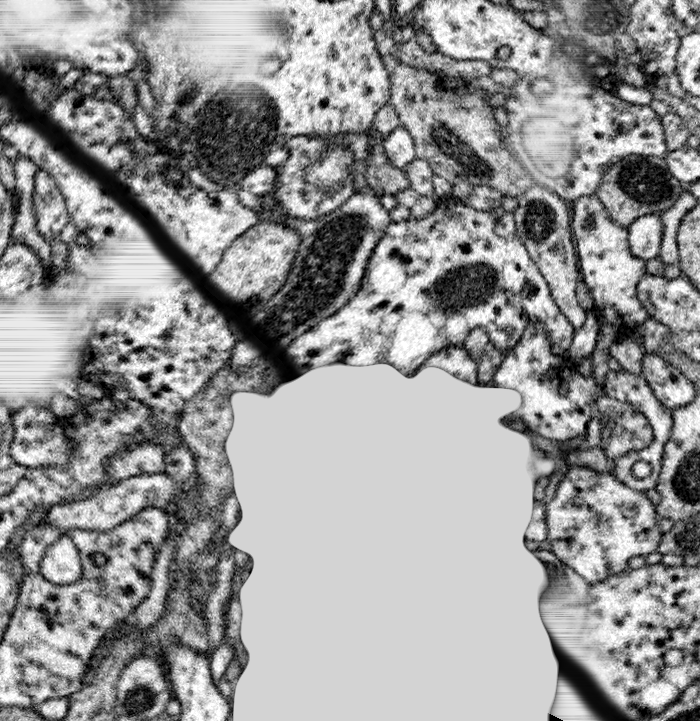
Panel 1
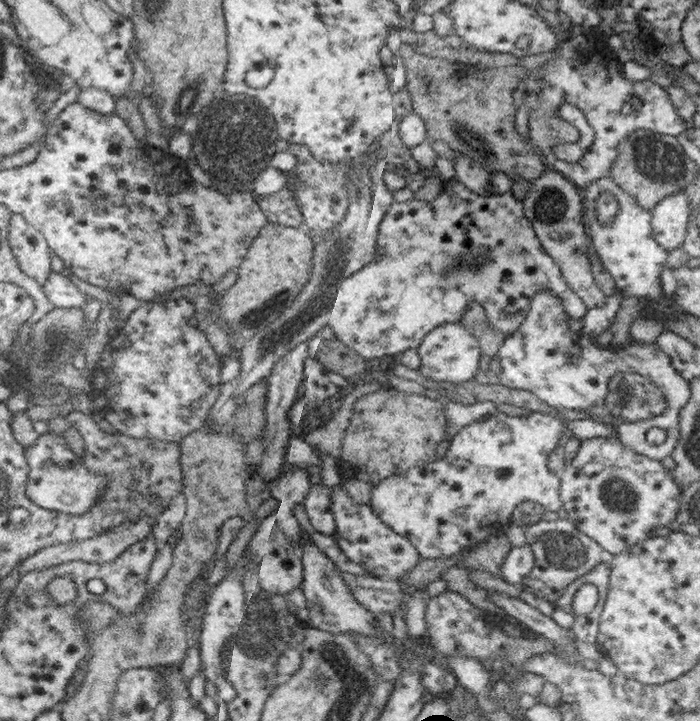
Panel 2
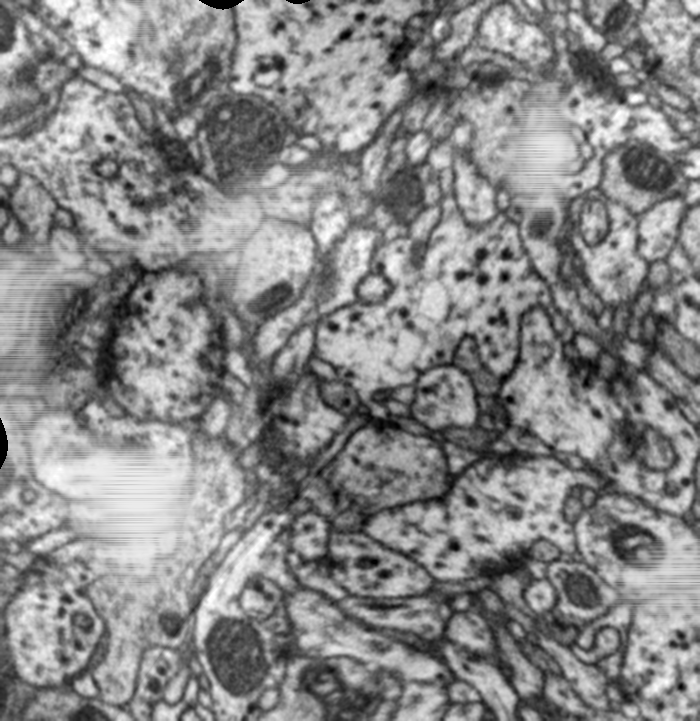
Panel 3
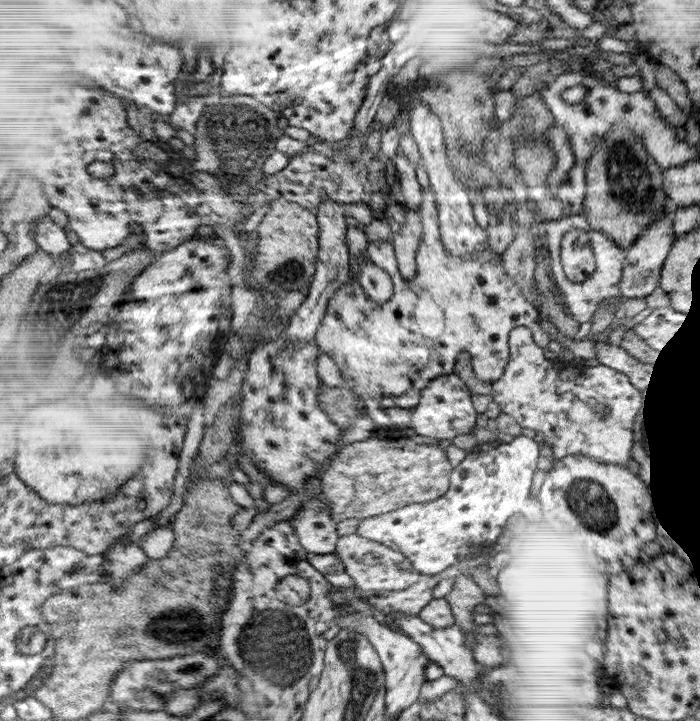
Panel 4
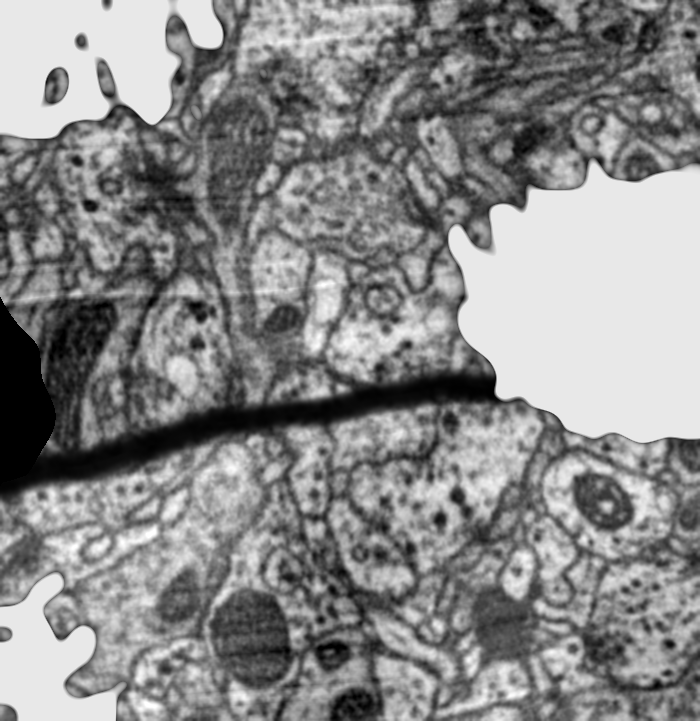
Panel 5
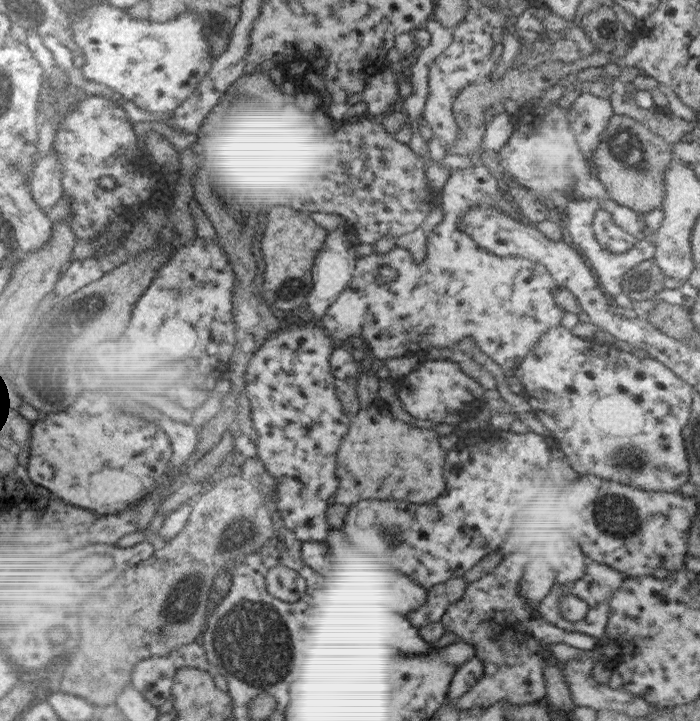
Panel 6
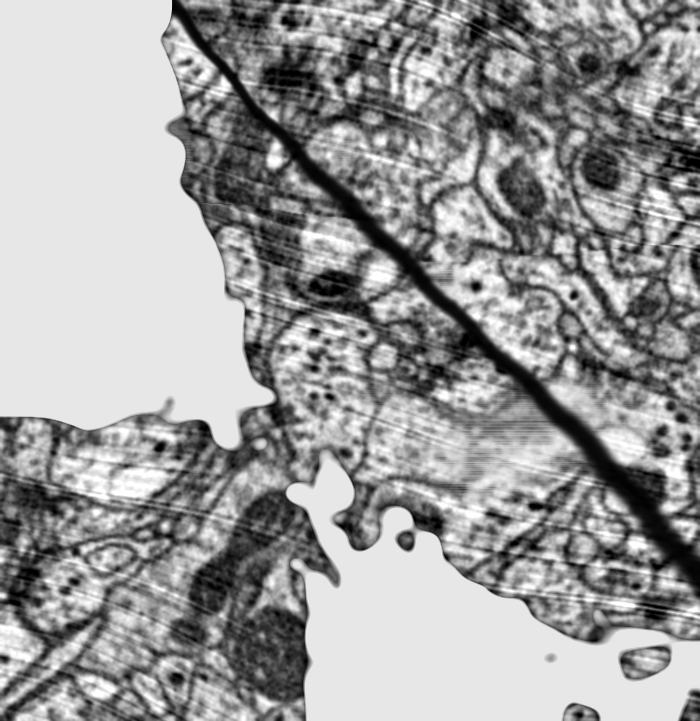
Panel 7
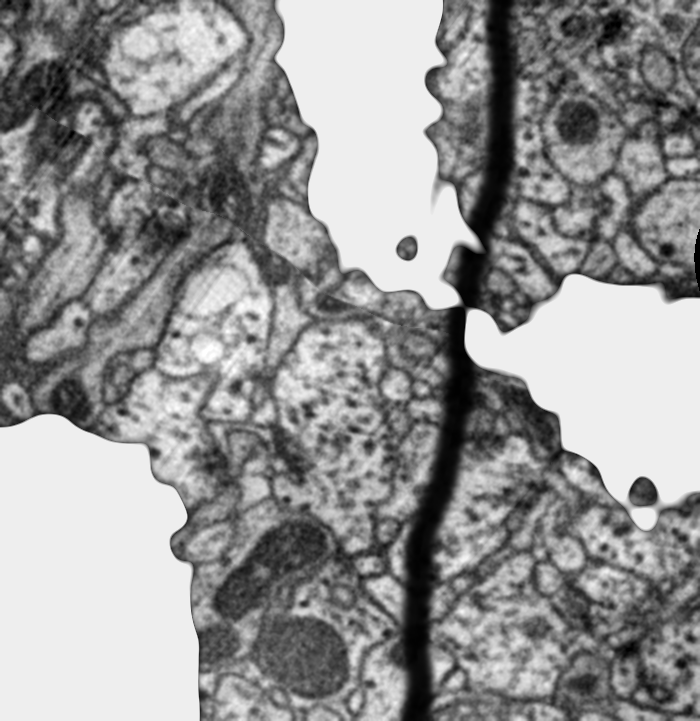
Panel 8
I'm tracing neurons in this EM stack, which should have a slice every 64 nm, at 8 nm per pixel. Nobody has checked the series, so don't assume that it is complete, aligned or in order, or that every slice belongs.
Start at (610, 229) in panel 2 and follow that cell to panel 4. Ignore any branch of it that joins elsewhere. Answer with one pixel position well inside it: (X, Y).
(584, 299)

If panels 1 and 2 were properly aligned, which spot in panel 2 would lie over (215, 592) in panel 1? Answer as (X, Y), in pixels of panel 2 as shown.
(200, 608)

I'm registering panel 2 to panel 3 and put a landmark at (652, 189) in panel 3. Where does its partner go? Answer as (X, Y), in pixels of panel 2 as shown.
(663, 177)

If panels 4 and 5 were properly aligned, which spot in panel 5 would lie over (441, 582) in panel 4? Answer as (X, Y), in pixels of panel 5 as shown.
(438, 584)

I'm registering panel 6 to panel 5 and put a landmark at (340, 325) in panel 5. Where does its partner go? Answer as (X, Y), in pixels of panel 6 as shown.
(342, 297)

